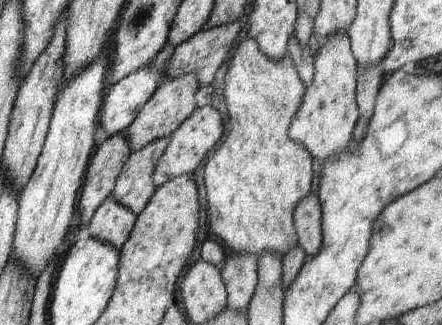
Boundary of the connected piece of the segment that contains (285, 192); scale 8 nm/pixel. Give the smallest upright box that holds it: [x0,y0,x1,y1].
[203,34,314,258]

